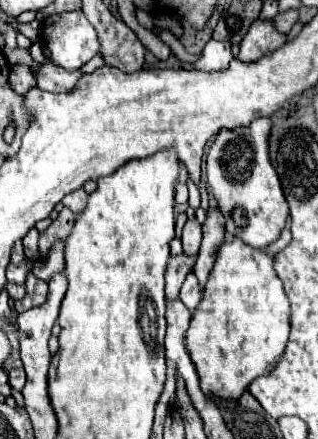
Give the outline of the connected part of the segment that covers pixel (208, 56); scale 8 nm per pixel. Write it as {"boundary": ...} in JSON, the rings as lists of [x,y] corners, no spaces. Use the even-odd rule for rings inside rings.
{"boundary":[[[210,40],[210,42],[204,46],[202,56],[200,56],[196,62],[185,63],[180,61],[180,67],[196,70],[224,70],[224,68],[228,68],[230,60],[232,60],[230,44],[228,44],[228,42]]]}

